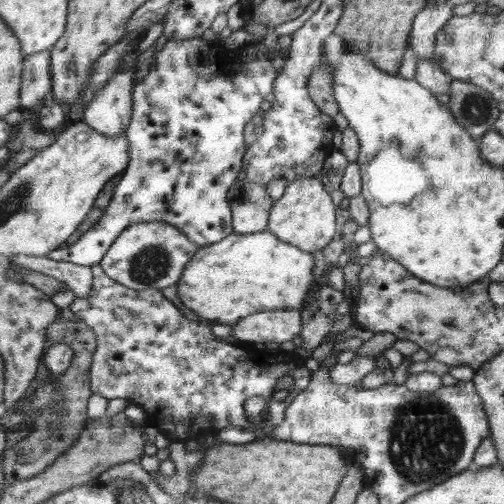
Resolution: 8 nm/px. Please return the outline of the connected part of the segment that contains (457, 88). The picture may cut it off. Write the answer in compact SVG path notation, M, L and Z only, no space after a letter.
M454 79L448 94L450 111L472 138L484 136L501 114L498 102L484 88L470 82Z

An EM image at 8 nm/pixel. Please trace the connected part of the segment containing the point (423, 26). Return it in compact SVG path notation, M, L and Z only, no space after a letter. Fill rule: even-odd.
M450 4L430 5L414 18L413 32L410 33L410 48L418 61L432 59L436 32L455 14Z

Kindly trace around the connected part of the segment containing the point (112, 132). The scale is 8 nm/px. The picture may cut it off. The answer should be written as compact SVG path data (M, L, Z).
M137 49L128 52L120 63L116 73L104 88L91 92L82 118L90 128L98 130L100 134L106 134L108 138L112 136L120 136L128 129L133 116L133 94L134 94L134 78L138 72L138 58L140 52Z

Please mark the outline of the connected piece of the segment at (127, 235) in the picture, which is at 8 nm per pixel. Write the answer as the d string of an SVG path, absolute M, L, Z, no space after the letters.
M164 221L139 222L130 225L110 245L99 265L111 279L134 290L158 289L176 285L186 266L201 246L192 241L182 229Z

